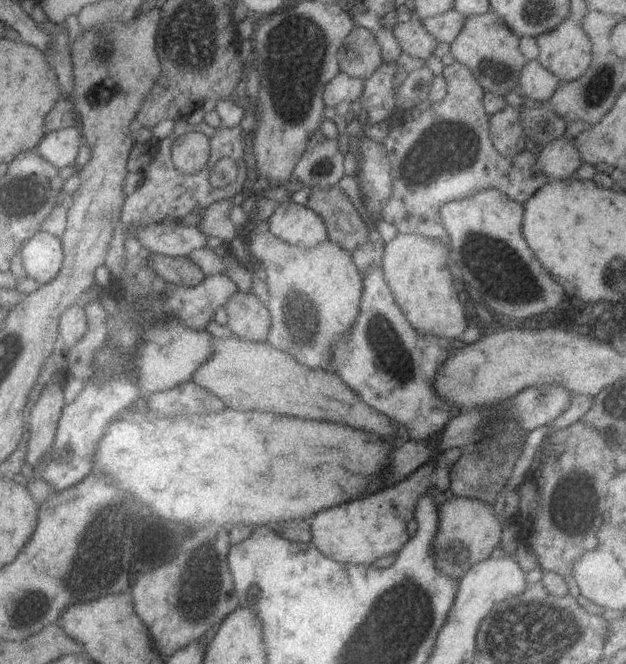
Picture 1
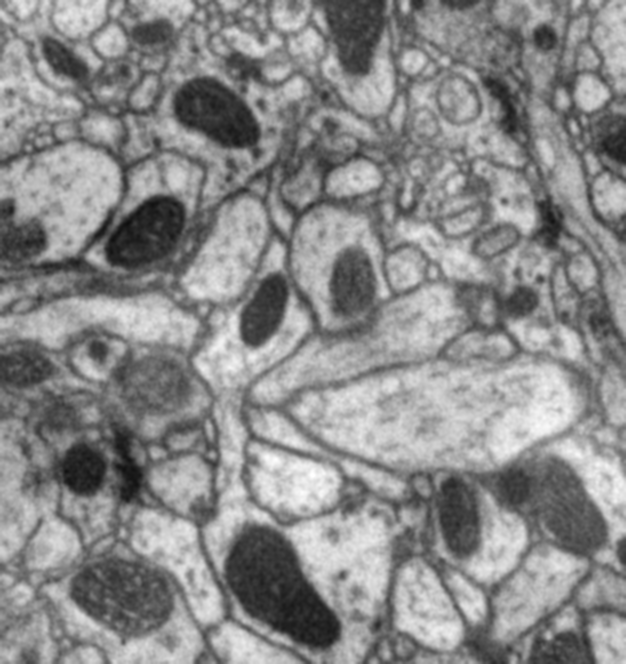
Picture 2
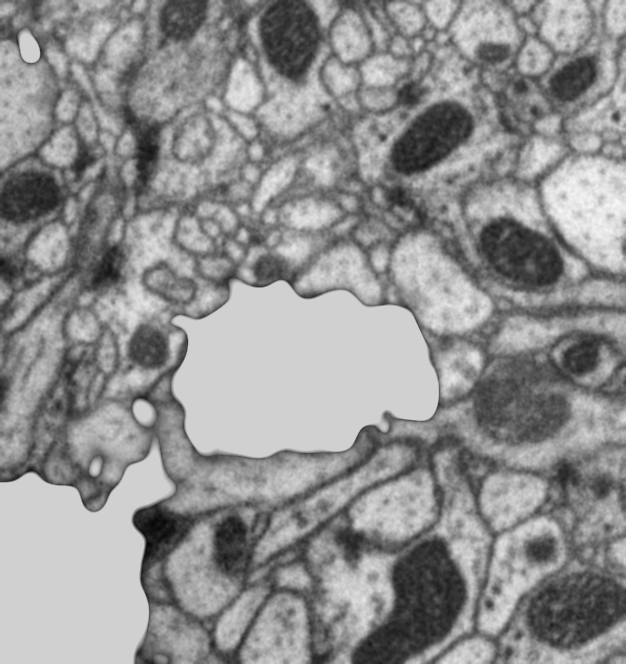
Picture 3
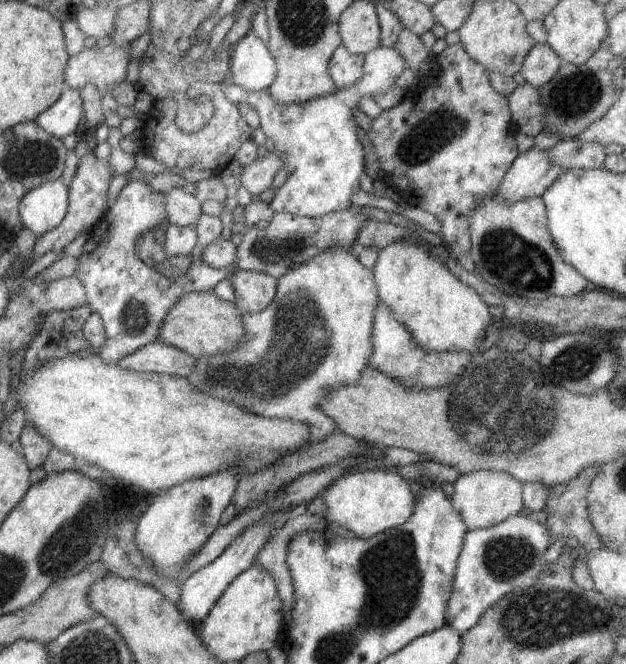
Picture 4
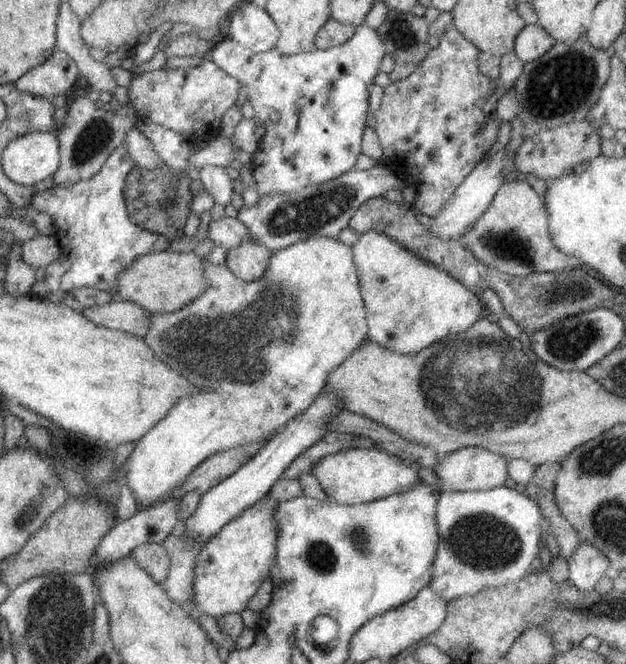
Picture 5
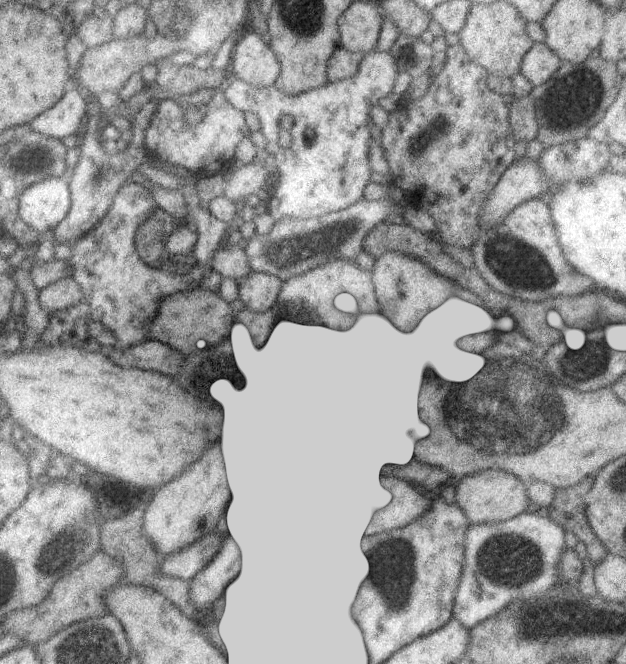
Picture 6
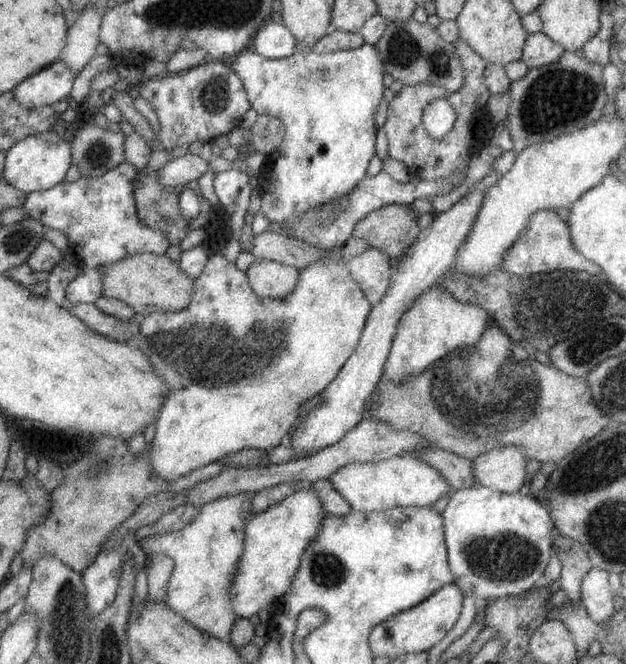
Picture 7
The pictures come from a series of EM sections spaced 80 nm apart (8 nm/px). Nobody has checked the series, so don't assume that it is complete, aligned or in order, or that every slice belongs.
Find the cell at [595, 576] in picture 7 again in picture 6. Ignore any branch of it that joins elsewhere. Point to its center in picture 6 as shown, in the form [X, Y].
[615, 578]

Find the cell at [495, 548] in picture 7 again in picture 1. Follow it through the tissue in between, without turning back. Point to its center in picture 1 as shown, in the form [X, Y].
[482, 586]

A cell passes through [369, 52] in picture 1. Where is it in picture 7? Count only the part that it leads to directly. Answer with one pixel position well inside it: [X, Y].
[353, 7]

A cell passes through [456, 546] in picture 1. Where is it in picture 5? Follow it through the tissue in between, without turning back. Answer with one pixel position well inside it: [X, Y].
[470, 469]

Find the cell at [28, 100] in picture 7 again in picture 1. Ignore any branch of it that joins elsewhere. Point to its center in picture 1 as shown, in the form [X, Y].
[59, 147]

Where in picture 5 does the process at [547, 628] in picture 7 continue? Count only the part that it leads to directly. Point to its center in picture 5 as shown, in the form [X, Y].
[533, 647]

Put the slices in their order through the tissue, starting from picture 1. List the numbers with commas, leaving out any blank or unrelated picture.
1, 2, 3, 4, 6, 5, 7

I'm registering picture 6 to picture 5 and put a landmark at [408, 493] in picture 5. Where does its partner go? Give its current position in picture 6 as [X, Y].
[436, 519]

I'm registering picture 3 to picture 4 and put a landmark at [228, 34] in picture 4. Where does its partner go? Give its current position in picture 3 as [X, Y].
[218, 55]

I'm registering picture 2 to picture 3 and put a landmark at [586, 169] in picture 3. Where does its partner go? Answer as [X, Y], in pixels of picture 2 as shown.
[70, 159]

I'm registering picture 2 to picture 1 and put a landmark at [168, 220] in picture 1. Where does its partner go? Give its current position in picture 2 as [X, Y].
[483, 168]

